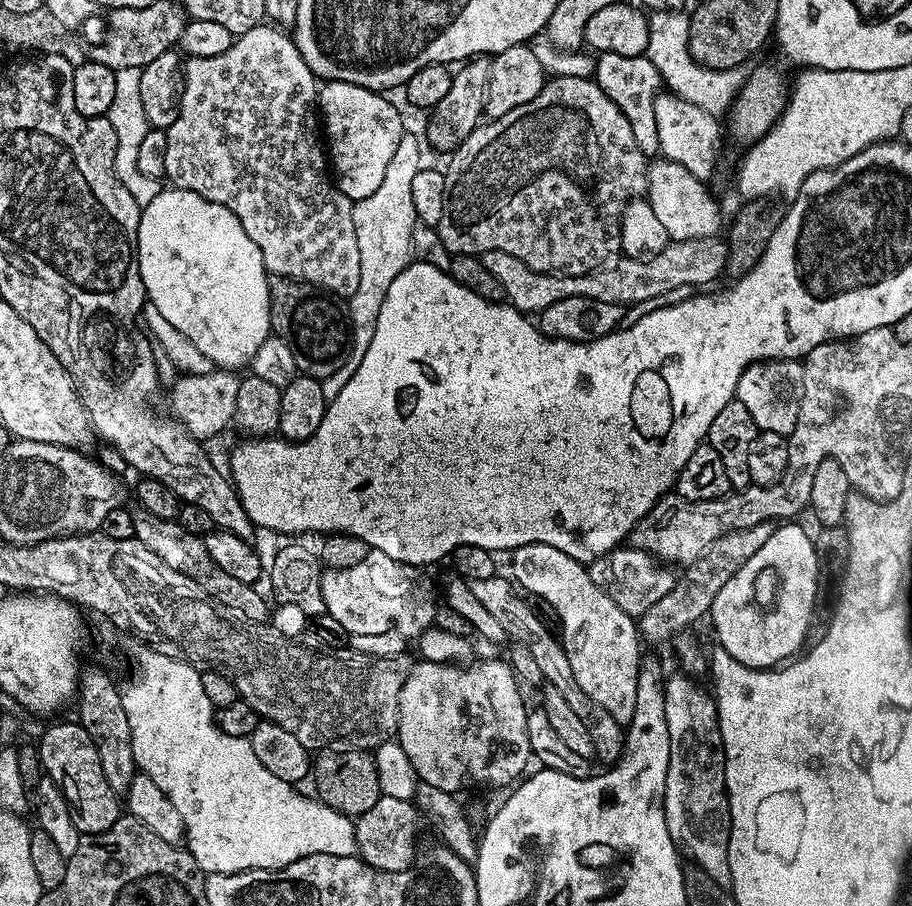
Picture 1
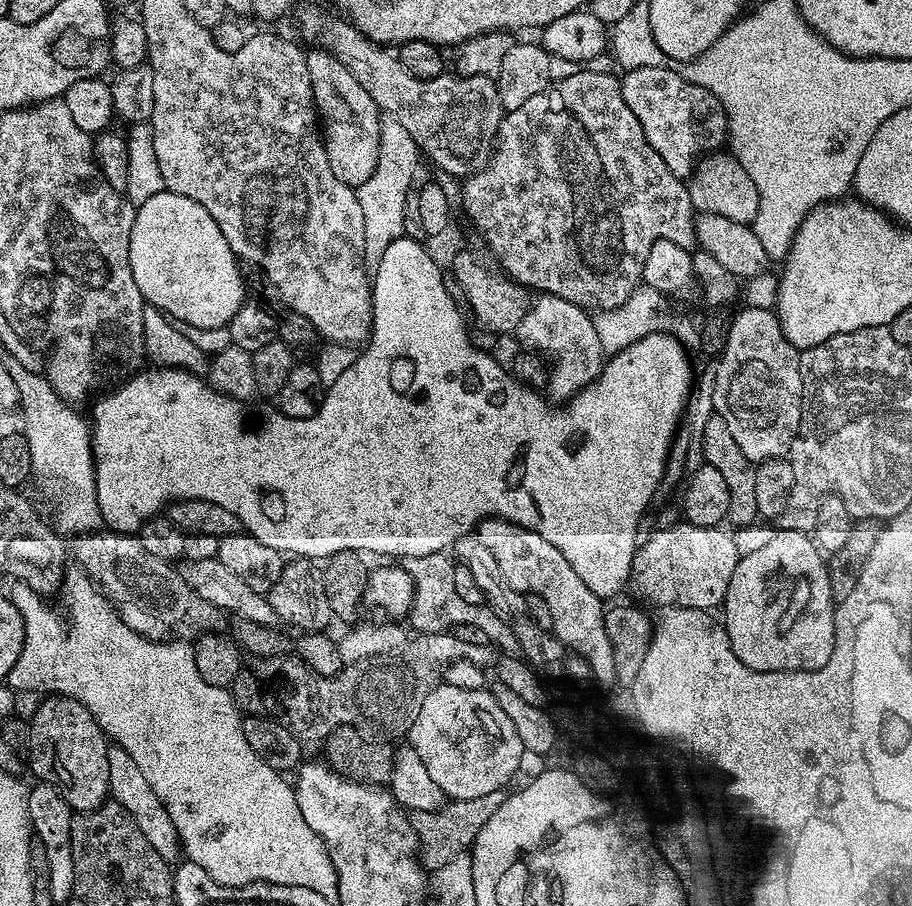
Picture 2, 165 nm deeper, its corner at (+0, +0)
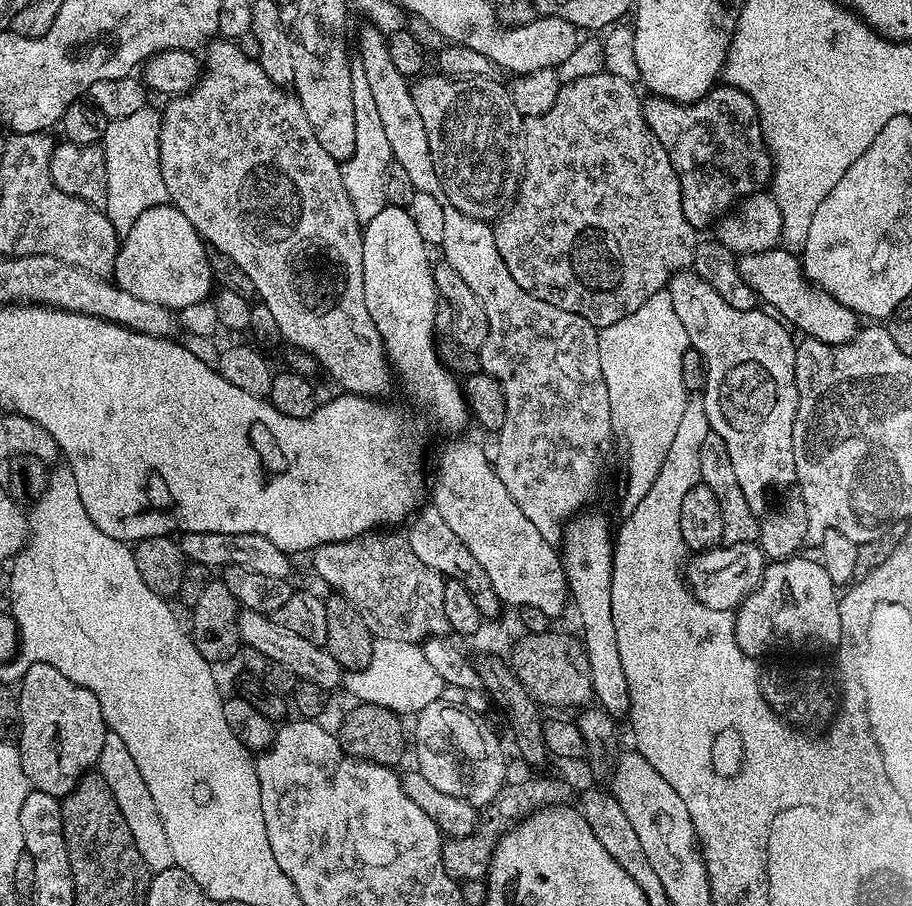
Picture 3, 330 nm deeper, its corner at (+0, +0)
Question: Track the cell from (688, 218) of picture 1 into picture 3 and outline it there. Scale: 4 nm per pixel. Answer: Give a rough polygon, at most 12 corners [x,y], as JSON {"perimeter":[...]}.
{"perimeter":[[777,246],[741,255],[742,278],[781,321],[845,344],[861,317]]}

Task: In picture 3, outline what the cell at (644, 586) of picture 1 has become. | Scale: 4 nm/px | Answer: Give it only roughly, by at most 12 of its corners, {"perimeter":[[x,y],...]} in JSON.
{"perimeter":[[759,543],[724,544],[687,561],[710,610],[732,612],[760,584]]}

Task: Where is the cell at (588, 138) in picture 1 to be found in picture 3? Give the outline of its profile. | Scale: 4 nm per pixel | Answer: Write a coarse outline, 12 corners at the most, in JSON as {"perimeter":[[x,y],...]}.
{"perimeter":[[633,81],[523,121],[492,230],[597,330],[691,269],[697,229]]}

